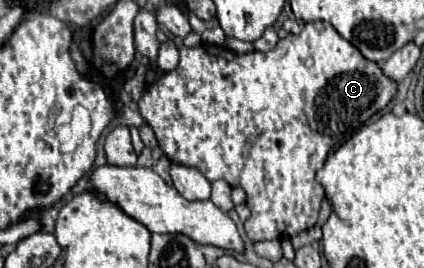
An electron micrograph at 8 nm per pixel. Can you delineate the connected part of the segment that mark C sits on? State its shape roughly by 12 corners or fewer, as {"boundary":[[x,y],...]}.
{"boundary":[[327,21],[181,49],[139,111],[247,193],[253,243],[315,225],[331,147],[397,83]]}

